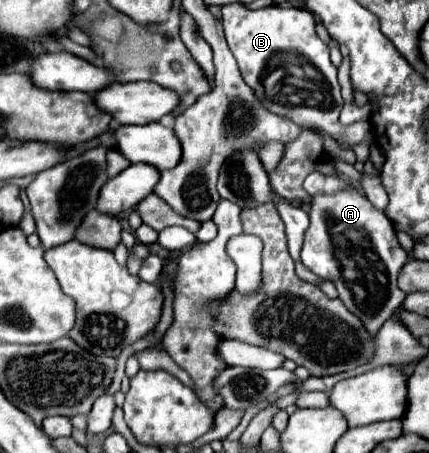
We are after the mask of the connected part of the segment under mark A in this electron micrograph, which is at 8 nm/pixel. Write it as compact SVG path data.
M346 187L336 193L314 195L308 215L310 215L310 227L304 233L302 263L318 277L332 281L336 285L336 289L340 293L340 301L346 305L346 309L352 311L356 317L360 317L364 327L368 327L368 331L372 331L372 335L376 335L376 331L382 327L382 323L388 321L396 309L400 309L400 305L406 297L406 293L402 293L400 287L396 285L396 277L408 257L398 243L392 223L356 187Z

